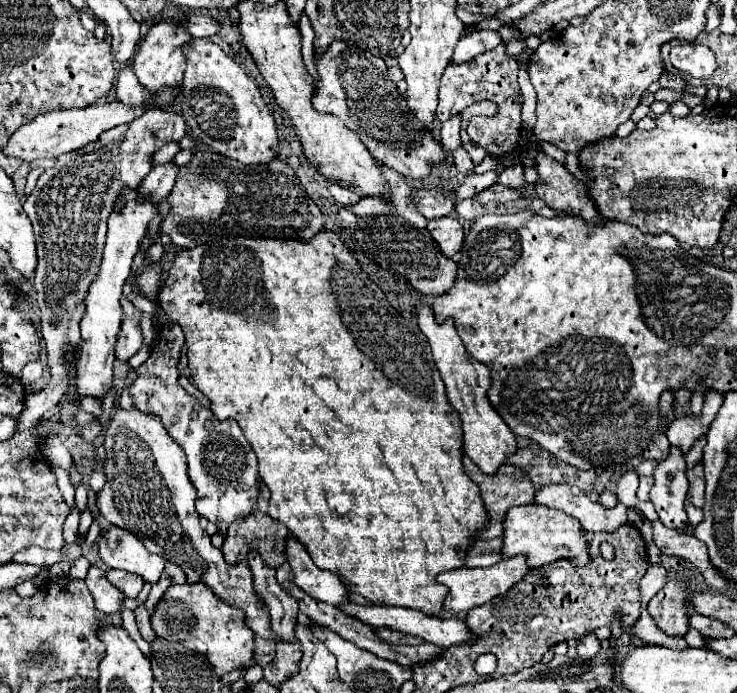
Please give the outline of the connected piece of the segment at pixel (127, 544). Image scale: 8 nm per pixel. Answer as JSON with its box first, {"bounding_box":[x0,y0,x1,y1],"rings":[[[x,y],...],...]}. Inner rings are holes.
{"bounding_box":[96,526,167,584],"rings":[[[111,526],[107,532],[103,532],[96,544],[101,560],[109,568],[137,574],[149,584],[155,584],[161,578],[167,564],[165,558],[147,552],[139,538],[127,534],[127,530],[119,530],[117,526]]]}

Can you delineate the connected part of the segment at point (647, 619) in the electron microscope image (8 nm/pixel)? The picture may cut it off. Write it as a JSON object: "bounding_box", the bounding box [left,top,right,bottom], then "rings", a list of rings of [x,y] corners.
{"bounding_box":[633,598,687,650],"rings":[[[643,598],[641,600],[641,618],[635,622],[633,626],[633,636],[637,636],[639,640],[647,642],[647,644],[657,644],[657,646],[667,646],[667,648],[673,648],[673,650],[685,650],[687,648],[687,642],[683,638],[673,638],[673,636],[667,636],[663,634],[653,618],[649,616],[647,612],[647,600]]]}

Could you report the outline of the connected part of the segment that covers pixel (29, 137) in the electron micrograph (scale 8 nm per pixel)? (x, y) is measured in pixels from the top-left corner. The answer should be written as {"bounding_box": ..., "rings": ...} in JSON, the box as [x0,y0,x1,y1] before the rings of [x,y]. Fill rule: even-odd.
{"bounding_box":[5,100,147,162],"rings":[[[103,100],[97,104],[91,104],[87,108],[71,108],[71,110],[57,110],[57,112],[47,112],[41,114],[39,118],[31,120],[29,124],[21,126],[7,144],[5,154],[7,156],[15,156],[21,158],[25,162],[33,162],[37,158],[57,158],[65,152],[71,150],[79,150],[89,142],[95,142],[95,138],[99,138],[101,132],[127,124],[135,118],[139,118],[143,112],[147,110],[147,104],[139,104],[139,106],[129,106],[123,104],[119,100]]]}

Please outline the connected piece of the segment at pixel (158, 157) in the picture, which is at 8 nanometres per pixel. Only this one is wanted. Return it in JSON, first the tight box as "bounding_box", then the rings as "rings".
{"bounding_box":[153,142,179,166],"rings":[[[171,142],[163,148],[159,148],[155,154],[153,154],[153,166],[159,166],[159,164],[167,164],[173,160],[173,156],[179,152],[179,144]]]}

